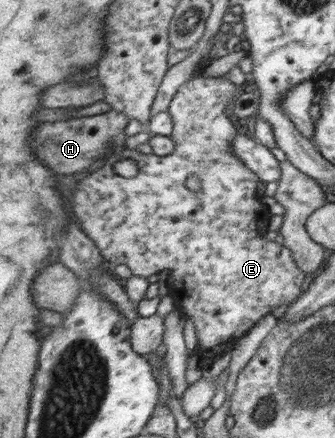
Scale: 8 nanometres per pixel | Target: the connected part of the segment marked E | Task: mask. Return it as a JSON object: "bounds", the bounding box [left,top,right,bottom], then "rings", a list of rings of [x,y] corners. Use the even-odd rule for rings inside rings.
{"bounds":[70,64,305,367],"rings":[[[204,64],[200,65],[197,70],[191,74],[186,82],[183,82],[172,95],[170,104],[167,108],[167,113],[170,115],[172,121],[172,130],[170,137],[173,139],[175,148],[173,152],[166,156],[156,156],[155,154],[143,155],[136,150],[130,150],[126,147],[122,150],[115,151],[103,159],[103,164],[96,171],[87,174],[82,181],[78,181],[74,194],[72,194],[72,204],[70,204],[70,210],[74,214],[74,220],[79,220],[81,223],[81,231],[84,232],[89,238],[97,244],[98,250],[101,251],[102,257],[106,258],[108,264],[114,266],[123,264],[130,269],[130,272],[134,276],[147,277],[150,274],[157,274],[159,270],[170,271],[170,288],[171,295],[175,298],[176,309],[186,318],[192,321],[195,326],[195,337],[197,338],[196,351],[198,353],[199,361],[204,367],[214,360],[216,354],[224,352],[232,348],[234,340],[244,336],[246,330],[250,330],[262,316],[266,316],[272,308],[280,306],[280,304],[290,303],[300,293],[300,287],[304,282],[305,274],[298,269],[298,266],[292,261],[292,255],[290,250],[286,249],[283,245],[277,244],[274,241],[270,242],[258,242],[262,240],[262,234],[266,232],[266,220],[271,218],[271,214],[268,212],[268,208],[264,208],[264,204],[260,204],[256,200],[256,176],[253,171],[249,169],[233,153],[233,146],[231,140],[235,137],[236,130],[232,126],[232,122],[228,120],[228,116],[224,114],[224,108],[226,104],[230,102],[230,98],[236,94],[238,85],[233,84],[228,80],[228,76],[222,75],[219,77],[208,77],[205,75]],[[129,158],[135,162],[137,171],[134,176],[130,178],[124,178],[118,176],[113,169],[114,163],[118,159]],[[190,176],[195,176],[199,180],[199,189],[196,192],[190,192],[189,188],[185,185],[185,182],[189,180]]]}

